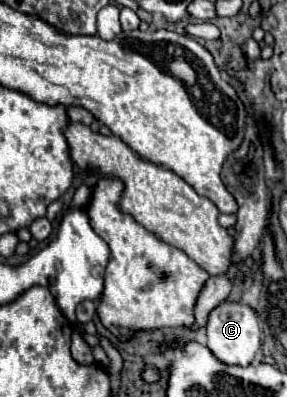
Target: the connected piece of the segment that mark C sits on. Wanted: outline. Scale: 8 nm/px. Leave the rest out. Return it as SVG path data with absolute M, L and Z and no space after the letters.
M224 301L222 305L218 305L206 323L206 335L208 335L208 343L206 347L214 353L214 357L218 357L218 361L226 363L226 365L240 365L246 367L254 361L256 353L260 351L260 323L256 313L252 311L252 307L242 305L242 303L232 303L232 301Z

